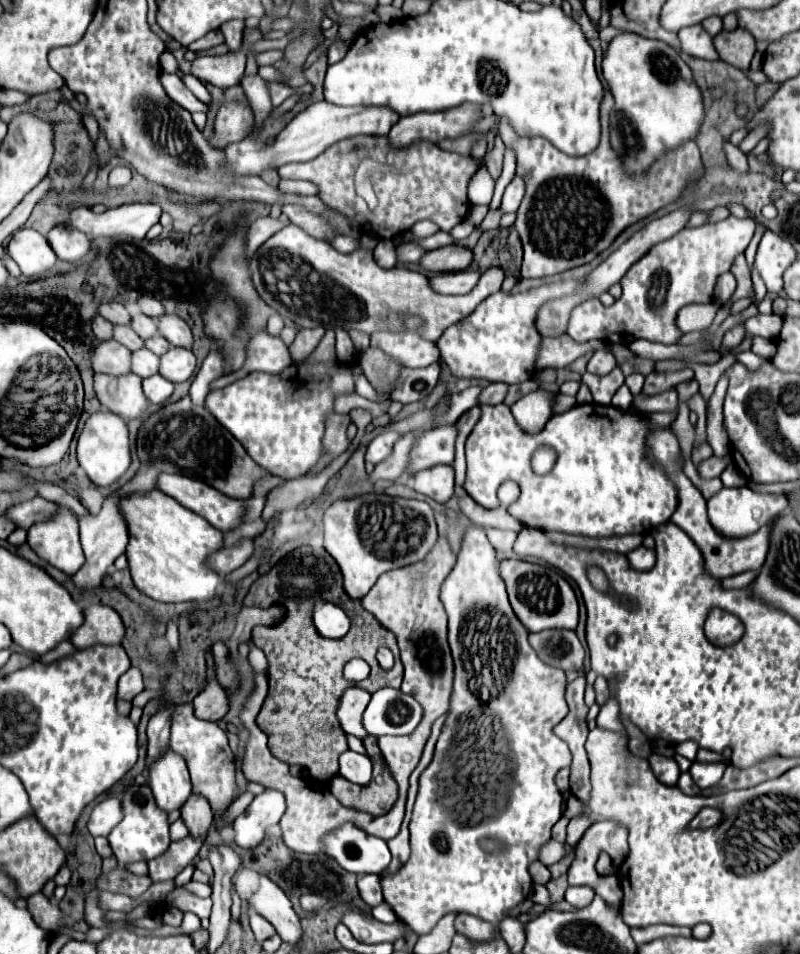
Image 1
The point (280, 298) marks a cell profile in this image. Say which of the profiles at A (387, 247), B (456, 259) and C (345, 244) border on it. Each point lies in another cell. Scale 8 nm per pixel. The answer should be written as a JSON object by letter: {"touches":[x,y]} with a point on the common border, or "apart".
{"A":{"touches":[377,263]},"B":{"touches":[424,271]},"C":{"touches":[342,251]}}

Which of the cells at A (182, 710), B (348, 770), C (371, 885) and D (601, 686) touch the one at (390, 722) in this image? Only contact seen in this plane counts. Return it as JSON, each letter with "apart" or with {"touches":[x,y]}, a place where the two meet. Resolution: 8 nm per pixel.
{"A":"apart","B":"apart","C":"apart","D":"apart"}

